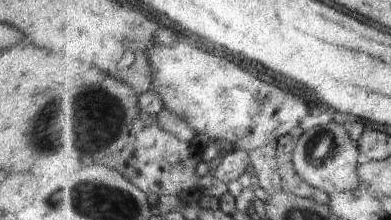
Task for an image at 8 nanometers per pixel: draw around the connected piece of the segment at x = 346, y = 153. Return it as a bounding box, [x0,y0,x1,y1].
[294,124,363,194]

